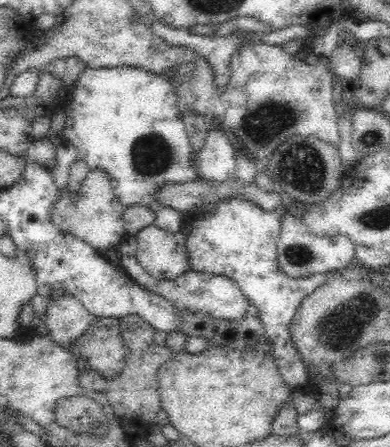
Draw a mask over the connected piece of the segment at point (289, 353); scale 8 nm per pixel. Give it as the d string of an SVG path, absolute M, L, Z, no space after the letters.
M230 196L185 213L182 227L186 229L184 245L188 253L188 271L224 275L240 287L250 304L259 310L258 317L264 325L280 377L289 387L301 389L308 380L307 370L292 343L288 326L302 299L341 271L330 270L306 278L292 278L283 272L277 259L277 240L281 235L280 220L284 212L283 205L276 211L266 211L249 200Z

